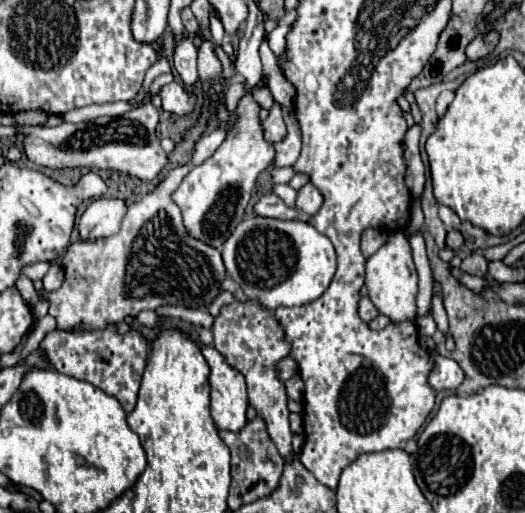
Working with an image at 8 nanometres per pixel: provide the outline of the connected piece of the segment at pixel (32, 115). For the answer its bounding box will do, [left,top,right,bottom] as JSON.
[16,111,52,125]

